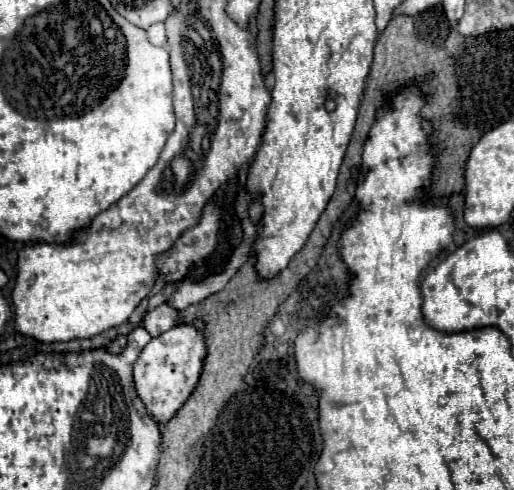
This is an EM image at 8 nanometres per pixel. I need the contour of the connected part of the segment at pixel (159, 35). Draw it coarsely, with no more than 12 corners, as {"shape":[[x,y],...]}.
{"shape":[[152,24],[148,38],[154,46],[166,46],[164,24]]}

